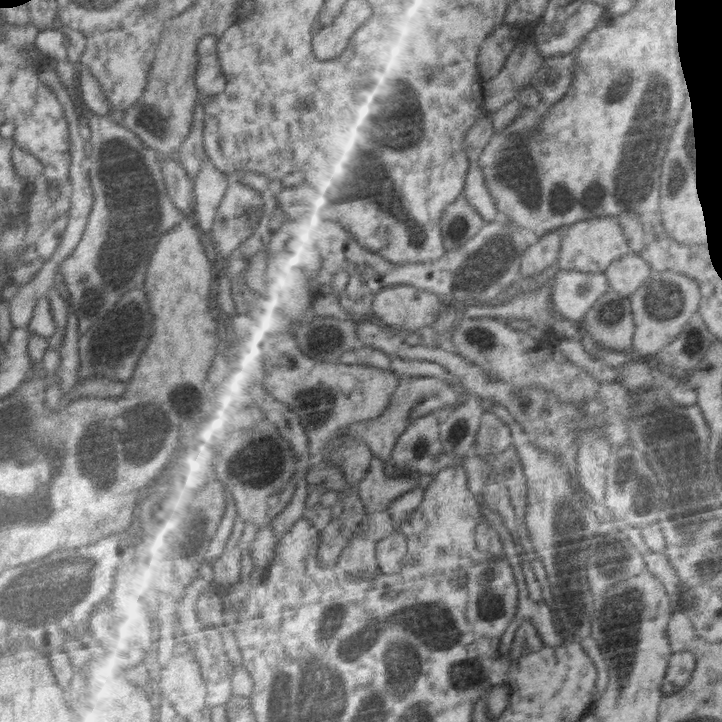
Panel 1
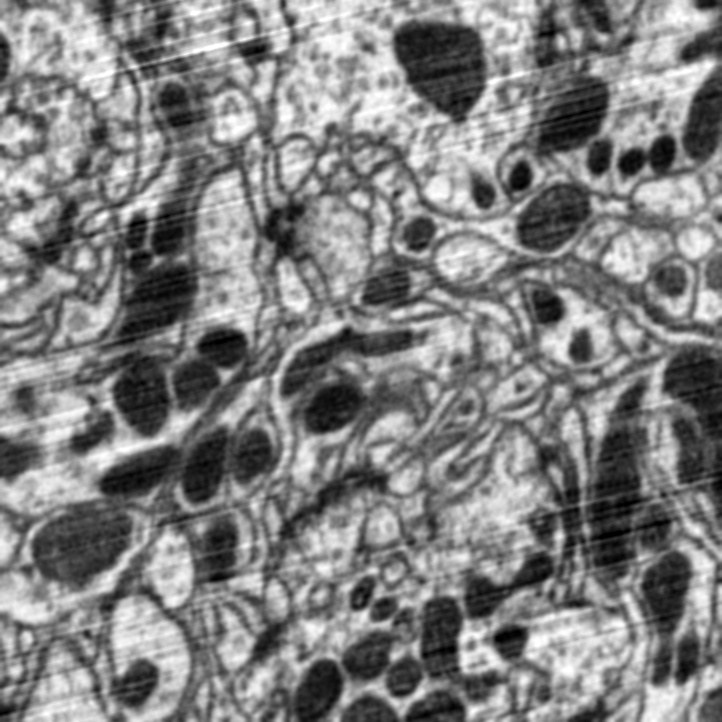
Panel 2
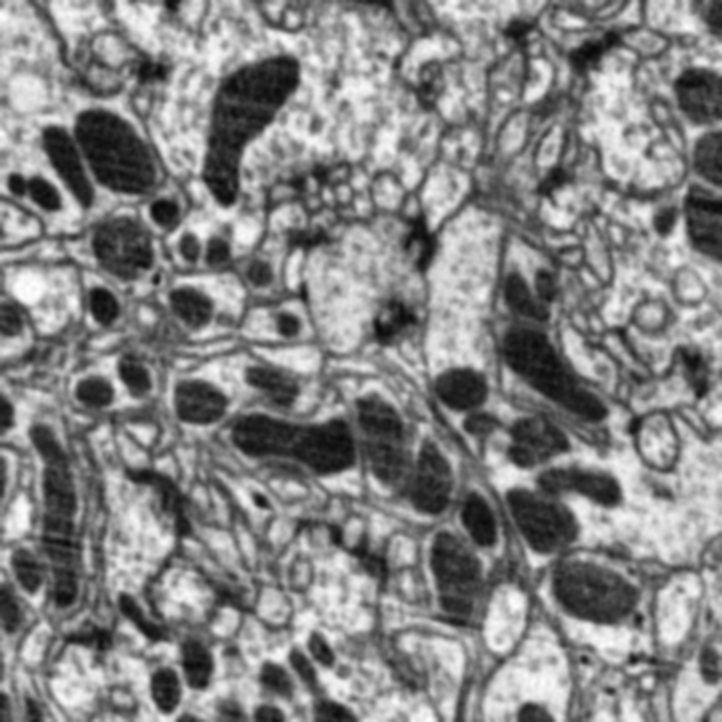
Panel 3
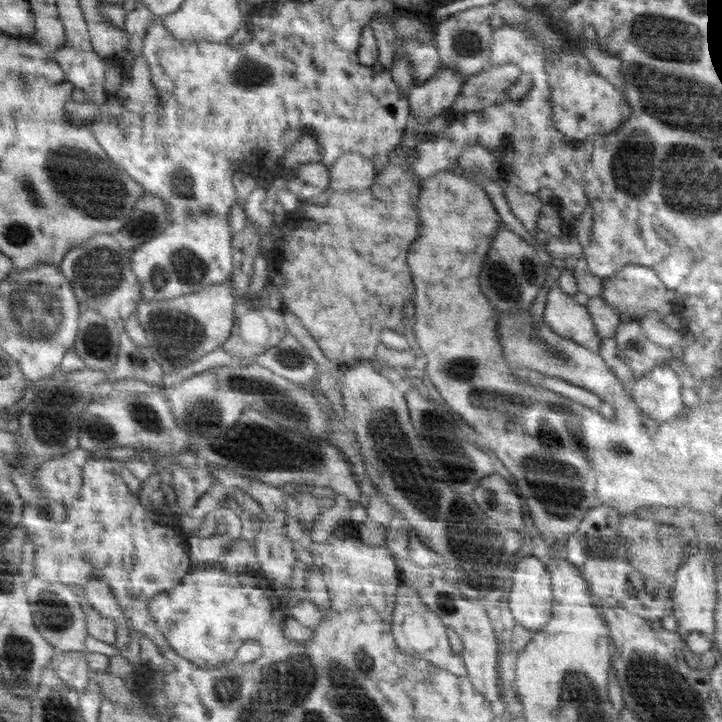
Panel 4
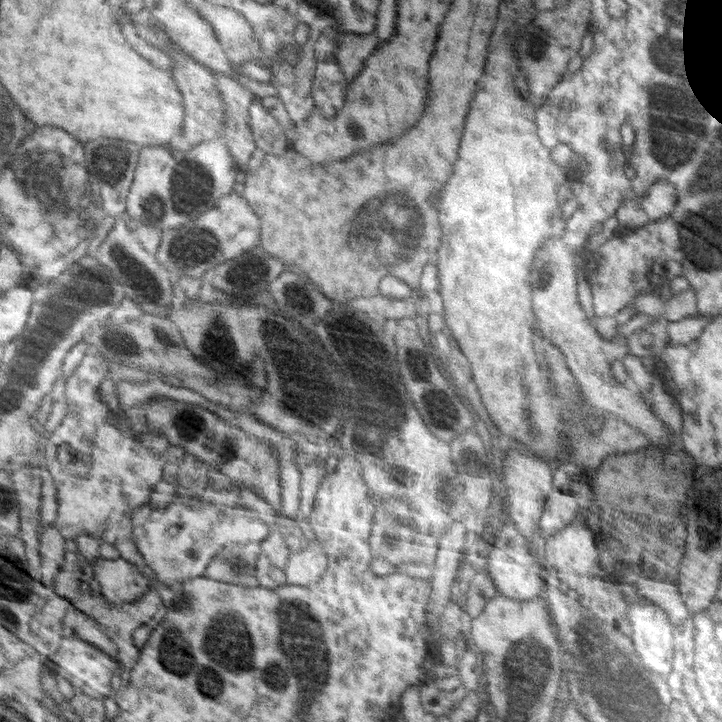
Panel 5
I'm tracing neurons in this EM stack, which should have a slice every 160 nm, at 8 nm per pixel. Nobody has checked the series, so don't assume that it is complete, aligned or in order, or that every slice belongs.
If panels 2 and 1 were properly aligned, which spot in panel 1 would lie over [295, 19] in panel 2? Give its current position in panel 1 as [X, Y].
[228, 62]

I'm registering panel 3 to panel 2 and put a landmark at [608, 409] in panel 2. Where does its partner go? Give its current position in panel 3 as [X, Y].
[69, 448]

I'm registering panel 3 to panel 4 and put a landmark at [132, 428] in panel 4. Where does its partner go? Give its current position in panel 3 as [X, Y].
[133, 402]

